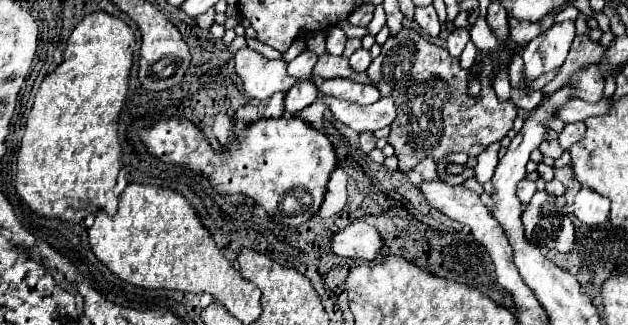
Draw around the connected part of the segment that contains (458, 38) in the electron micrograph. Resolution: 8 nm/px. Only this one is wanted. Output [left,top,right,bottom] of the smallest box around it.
[446,27,470,57]

